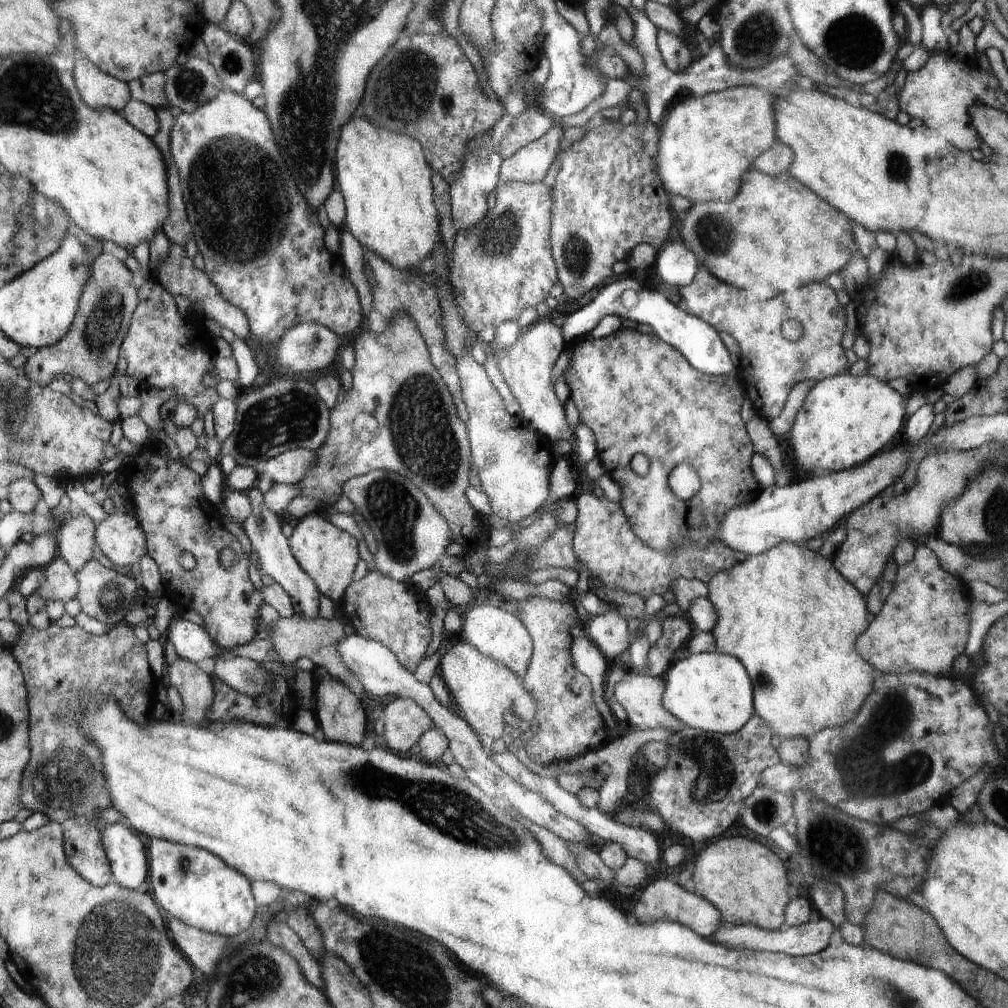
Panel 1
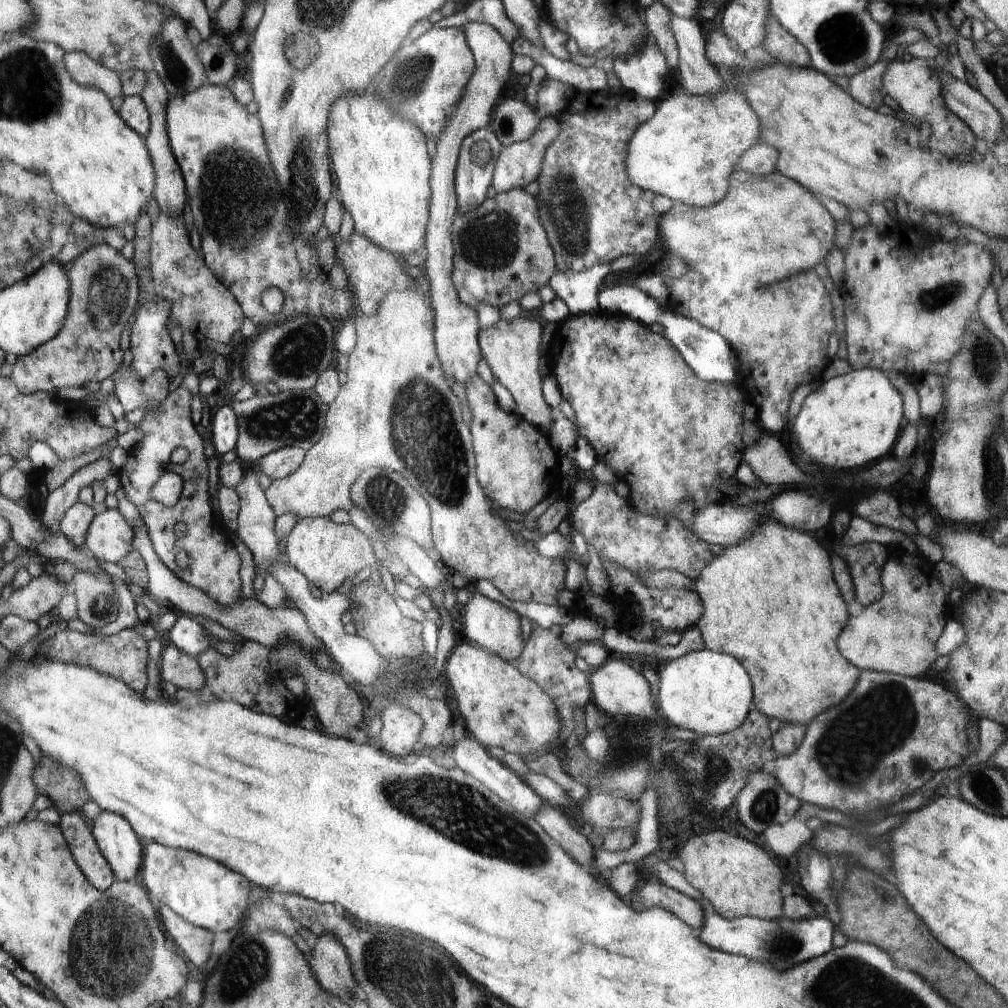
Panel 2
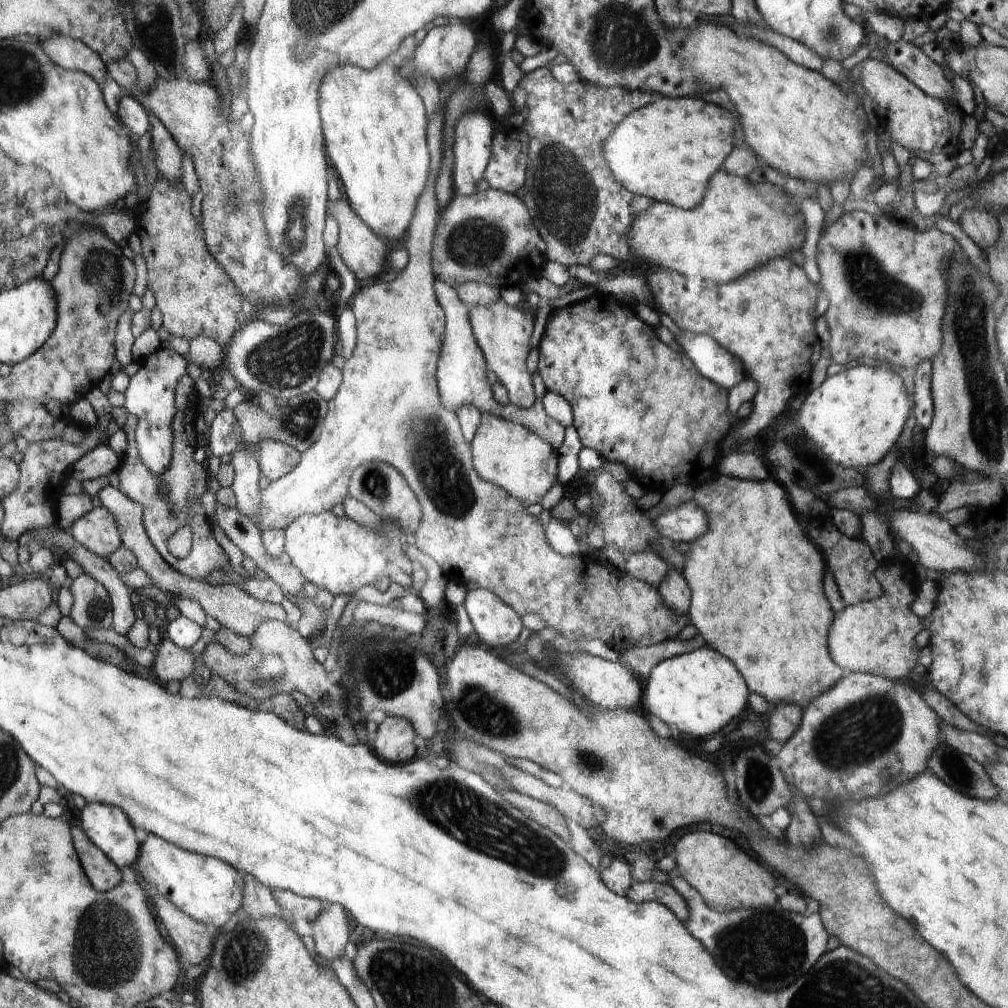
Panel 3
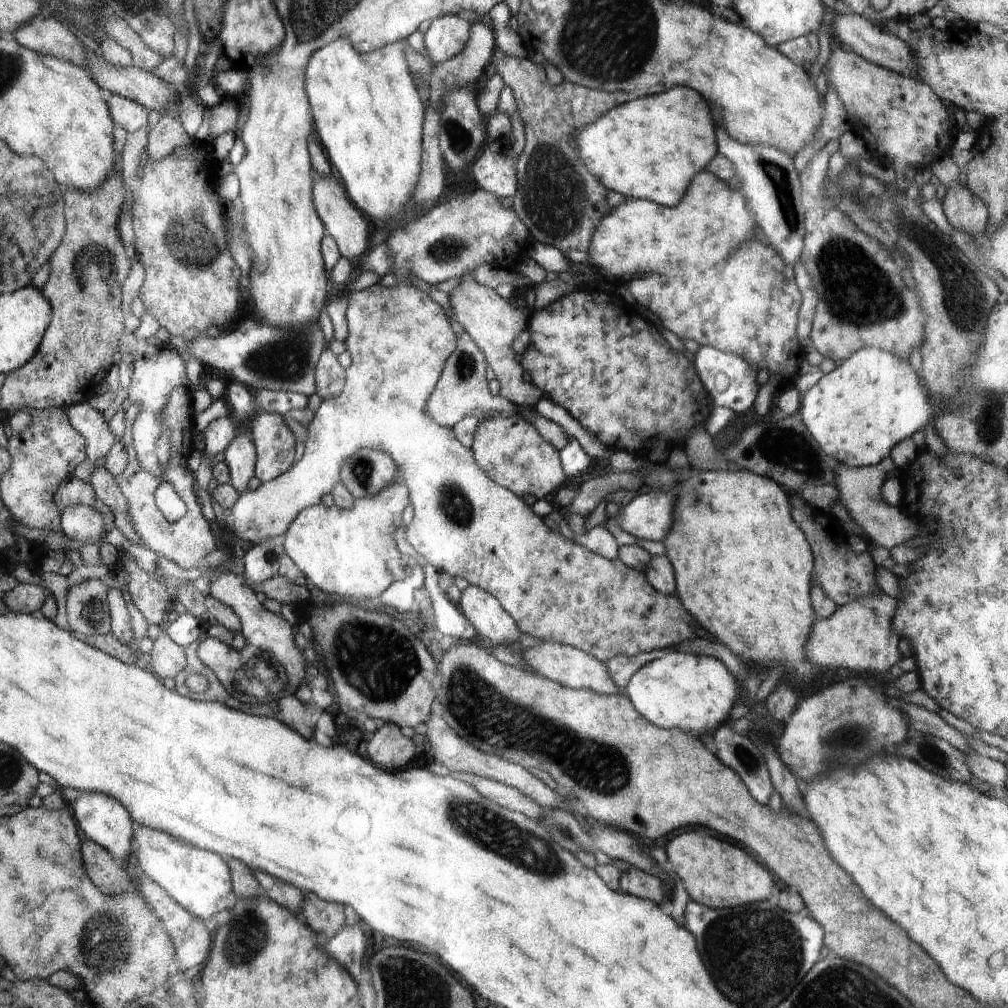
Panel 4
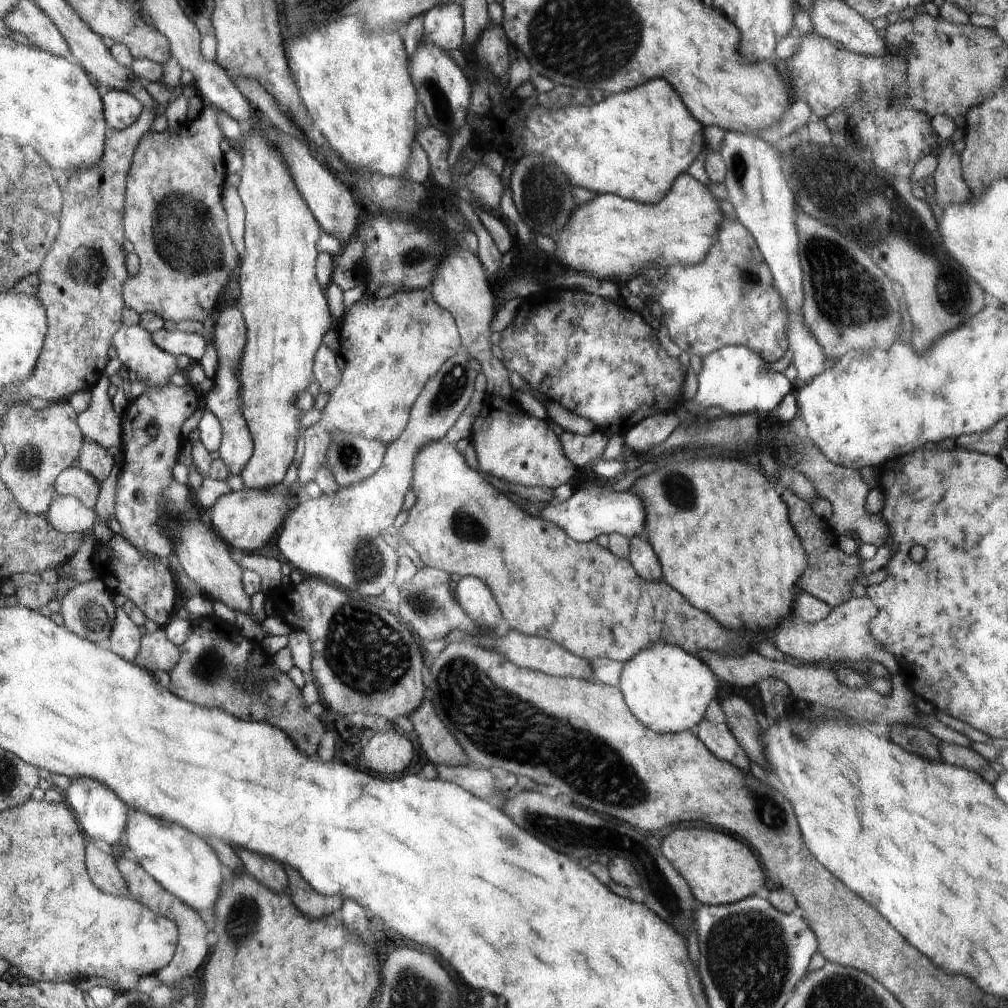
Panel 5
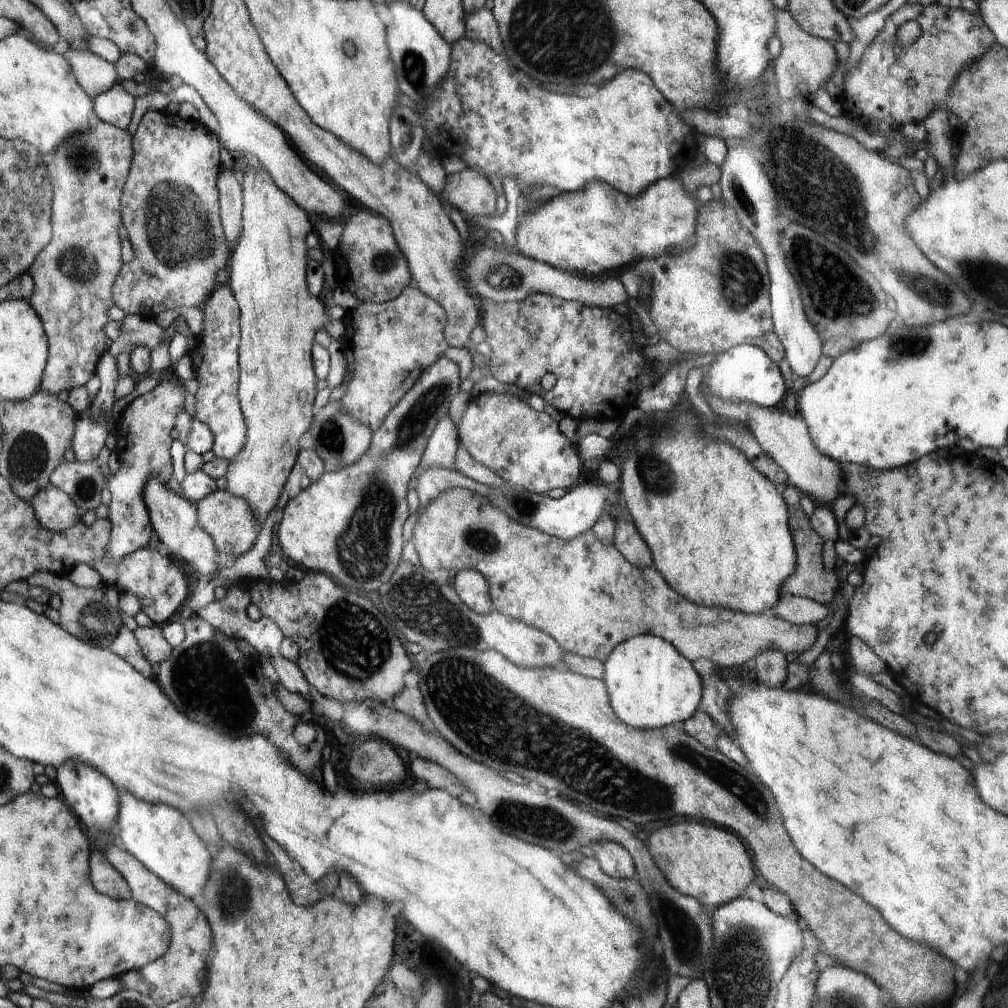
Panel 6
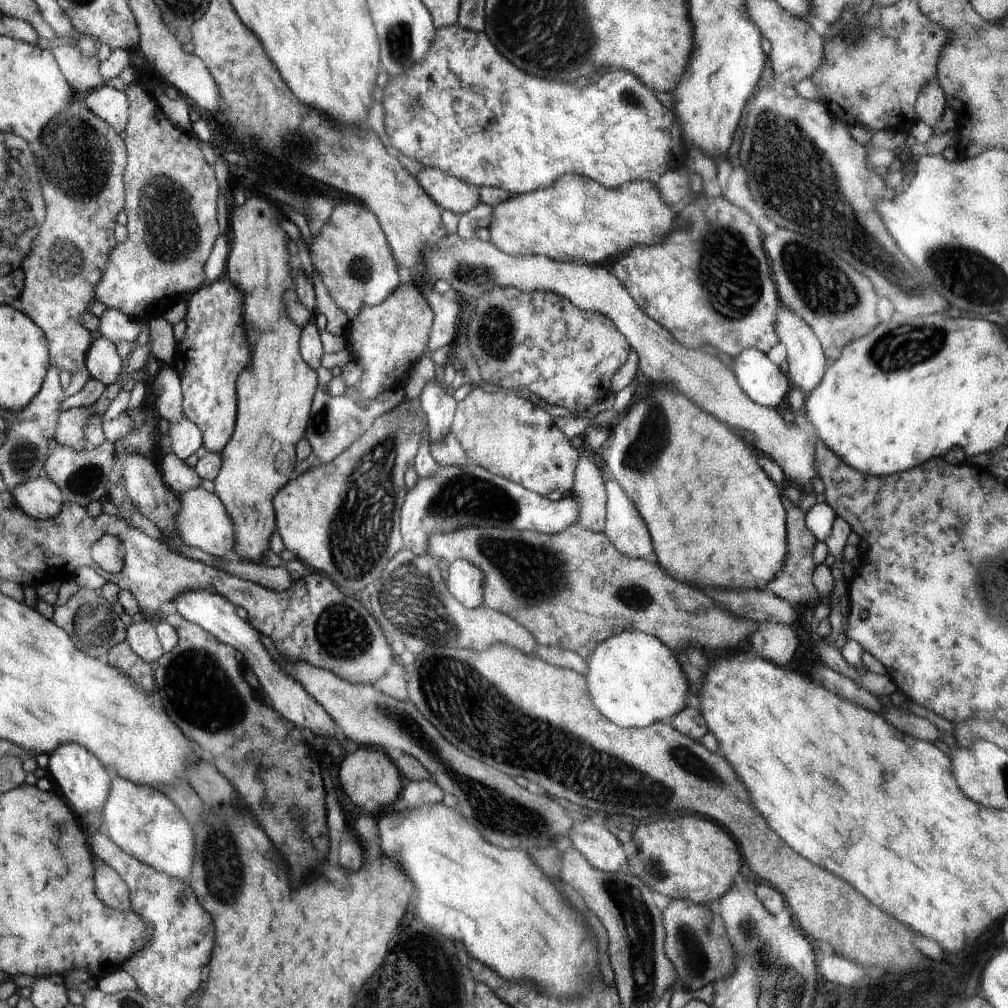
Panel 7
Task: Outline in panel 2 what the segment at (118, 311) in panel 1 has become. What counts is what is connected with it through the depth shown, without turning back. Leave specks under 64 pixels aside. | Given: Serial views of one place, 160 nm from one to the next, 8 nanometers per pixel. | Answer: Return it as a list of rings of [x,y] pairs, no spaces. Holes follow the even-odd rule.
[[[108,245],[84,251],[68,266],[69,280],[74,280],[74,304],[70,320],[61,332],[27,355],[18,357],[11,375],[23,392],[54,392],[55,388],[79,387],[84,382],[102,382],[116,372],[122,362],[120,334],[130,316],[136,314],[140,294],[136,270],[130,259]]]

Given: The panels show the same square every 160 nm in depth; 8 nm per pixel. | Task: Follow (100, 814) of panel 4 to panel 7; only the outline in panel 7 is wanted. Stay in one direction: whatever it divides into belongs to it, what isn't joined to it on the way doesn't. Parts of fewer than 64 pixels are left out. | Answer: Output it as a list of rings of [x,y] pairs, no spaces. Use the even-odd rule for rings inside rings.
[[[70,743],[61,745],[49,756],[47,770],[51,773],[66,800],[73,804],[76,812],[80,812],[80,814],[102,812],[103,807],[109,800],[112,781],[101,761],[97,757],[94,758],[86,748]]]

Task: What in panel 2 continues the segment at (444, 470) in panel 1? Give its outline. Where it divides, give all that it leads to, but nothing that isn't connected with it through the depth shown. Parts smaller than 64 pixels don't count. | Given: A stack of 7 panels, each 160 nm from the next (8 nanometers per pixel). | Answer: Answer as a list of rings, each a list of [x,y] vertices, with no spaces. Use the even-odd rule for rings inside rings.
[[[423,275],[415,280],[414,289],[390,291],[389,294],[381,300],[378,312],[373,313],[372,316],[365,315],[362,312],[356,312],[354,321],[355,329],[357,330],[357,343],[355,344],[354,350],[349,354],[347,372],[342,376],[343,380],[338,396],[329,404],[325,418],[324,432],[320,440],[305,451],[304,460],[294,474],[281,479],[274,479],[271,482],[268,489],[266,489],[268,501],[271,507],[274,508],[277,517],[285,515],[286,513],[295,514],[300,519],[306,517],[329,517],[334,511],[340,510],[340,508],[349,512],[349,510],[355,506],[350,497],[350,488],[357,479],[357,476],[360,476],[361,472],[364,472],[368,467],[382,467],[383,469],[393,470],[394,472],[403,474],[404,478],[426,499],[429,509],[431,510],[431,531],[435,550],[440,552],[440,556],[442,556],[440,565],[445,571],[452,569],[453,571],[460,572],[460,574],[469,579],[470,584],[475,584],[478,580],[482,580],[482,578],[490,580],[508,600],[514,600],[514,602],[537,602],[547,605],[558,605],[556,595],[558,591],[565,588],[565,576],[567,575],[569,563],[563,559],[549,559],[540,556],[533,545],[534,542],[527,541],[522,538],[522,536],[519,536],[517,539],[514,536],[514,531],[508,528],[507,520],[503,520],[494,514],[494,510],[492,509],[495,509],[496,506],[492,504],[487,494],[482,490],[481,484],[477,481],[475,454],[469,424],[463,419],[461,400],[450,388],[446,374],[441,367],[441,362],[437,355],[437,348],[434,344],[434,317],[432,316],[433,311],[431,310],[431,303],[429,302],[428,284],[429,282],[426,280],[426,276]]]

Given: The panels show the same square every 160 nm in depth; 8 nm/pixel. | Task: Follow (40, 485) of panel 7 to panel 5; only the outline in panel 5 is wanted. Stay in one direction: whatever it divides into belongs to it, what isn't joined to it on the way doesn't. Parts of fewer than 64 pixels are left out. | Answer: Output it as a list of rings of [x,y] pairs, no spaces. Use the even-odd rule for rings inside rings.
[[[56,495],[45,518],[61,533],[82,536],[90,532],[98,520],[94,509],[82,504],[82,501],[72,495]]]

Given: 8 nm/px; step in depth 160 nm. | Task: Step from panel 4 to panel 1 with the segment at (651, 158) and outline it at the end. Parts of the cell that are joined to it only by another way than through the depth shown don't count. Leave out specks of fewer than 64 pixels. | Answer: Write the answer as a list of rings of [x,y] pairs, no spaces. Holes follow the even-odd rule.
[[[737,86],[704,96],[678,96],[666,111],[660,126],[660,148],[655,167],[671,195],[678,194],[693,203],[734,200],[753,162],[777,140],[773,105],[778,100],[766,89]]]

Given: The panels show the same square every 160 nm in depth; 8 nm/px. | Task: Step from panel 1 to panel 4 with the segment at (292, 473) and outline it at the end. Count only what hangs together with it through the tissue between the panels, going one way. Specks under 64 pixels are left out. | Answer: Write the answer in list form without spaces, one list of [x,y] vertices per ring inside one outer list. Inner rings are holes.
[[[259,413],[252,419],[254,444],[257,444],[257,475],[262,483],[274,480],[294,464],[295,436],[285,422],[285,416],[276,413]]]

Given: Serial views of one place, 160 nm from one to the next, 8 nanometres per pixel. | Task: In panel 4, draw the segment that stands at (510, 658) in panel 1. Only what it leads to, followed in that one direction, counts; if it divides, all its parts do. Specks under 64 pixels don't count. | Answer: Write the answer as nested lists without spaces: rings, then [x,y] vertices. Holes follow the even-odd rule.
[[[470,585],[462,594],[460,609],[470,624],[477,630],[478,638],[488,640],[494,647],[500,644],[512,646],[523,636],[514,619],[502,608],[501,602],[489,592],[476,585]]]

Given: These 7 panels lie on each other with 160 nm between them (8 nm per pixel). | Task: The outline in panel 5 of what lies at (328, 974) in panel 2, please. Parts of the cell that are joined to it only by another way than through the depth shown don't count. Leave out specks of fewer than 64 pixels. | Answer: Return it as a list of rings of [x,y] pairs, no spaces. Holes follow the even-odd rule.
[[[288,864],[284,865],[289,884],[287,892],[292,894],[292,900],[296,908],[308,916],[308,918],[322,918],[328,914],[334,914],[338,908],[342,908],[343,898],[337,896],[336,900],[318,894],[303,878]]]

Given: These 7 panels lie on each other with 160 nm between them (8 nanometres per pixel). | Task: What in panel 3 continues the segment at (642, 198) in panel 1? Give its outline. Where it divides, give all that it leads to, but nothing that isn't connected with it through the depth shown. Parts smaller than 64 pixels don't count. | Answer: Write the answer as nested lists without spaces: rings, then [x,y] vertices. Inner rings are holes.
[[[547,66],[526,73],[518,86],[528,93],[528,118],[524,128],[530,137],[527,152],[529,163],[523,186],[525,194],[521,199],[528,209],[532,224],[545,240],[548,260],[567,268],[588,266],[596,254],[627,260],[632,251],[629,236],[635,213],[630,202],[634,194],[624,190],[611,173],[603,153],[603,142],[626,116],[652,100],[650,92],[640,89],[632,91],[626,87],[599,87],[584,80],[563,85],[552,77]]]

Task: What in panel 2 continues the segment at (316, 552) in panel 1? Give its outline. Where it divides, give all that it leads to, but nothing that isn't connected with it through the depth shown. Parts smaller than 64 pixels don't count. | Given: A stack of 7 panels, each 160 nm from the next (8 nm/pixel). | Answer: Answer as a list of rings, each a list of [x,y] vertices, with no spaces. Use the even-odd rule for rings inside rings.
[[[306,517],[298,520],[286,538],[285,556],[288,564],[301,572],[310,586],[319,588],[324,596],[340,588],[346,578],[353,579],[360,570],[370,568],[374,572],[381,568],[377,552],[366,534],[352,523],[334,523],[330,517]]]

